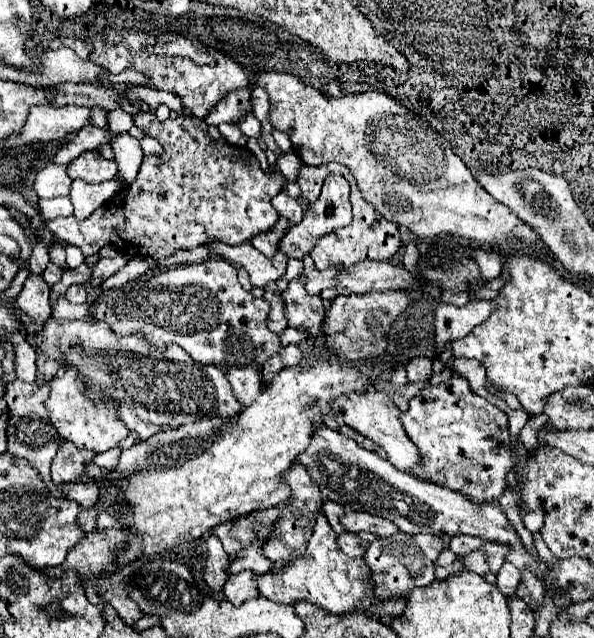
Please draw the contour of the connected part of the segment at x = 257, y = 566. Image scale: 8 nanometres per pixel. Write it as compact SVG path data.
M244 547L238 551L236 559L232 559L230 563L230 571L232 573L238 573L238 571L244 571L244 569L250 569L254 573L266 573L268 569L272 569L272 561L268 561L258 547Z

